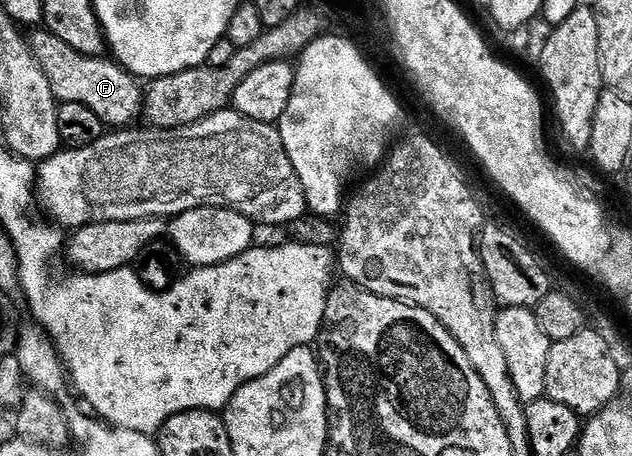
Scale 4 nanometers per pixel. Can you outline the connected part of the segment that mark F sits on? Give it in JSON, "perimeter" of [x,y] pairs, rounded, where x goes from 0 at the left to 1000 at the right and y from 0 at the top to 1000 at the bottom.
{"perimeter":[[[59,66],[46,94],[60,138],[79,180],[82,206],[92,226],[125,226],[136,230],[157,254],[168,279],[198,276],[228,239],[228,200],[222,182],[191,140],[177,129],[141,132],[122,114],[108,90],[87,83],[74,66]]]}

